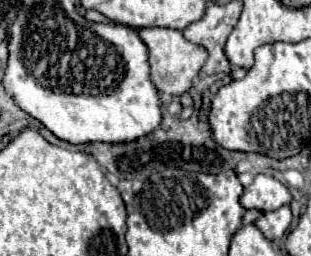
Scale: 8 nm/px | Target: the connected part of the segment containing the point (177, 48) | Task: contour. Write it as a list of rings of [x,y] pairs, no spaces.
[[[149,27],[149,29],[139,29],[137,35],[149,49],[149,63],[151,63],[151,79],[157,85],[161,93],[169,95],[183,95],[191,91],[193,81],[199,77],[201,67],[207,61],[207,49],[203,45],[195,45],[183,37],[181,31],[175,29],[159,29],[159,27]]]

